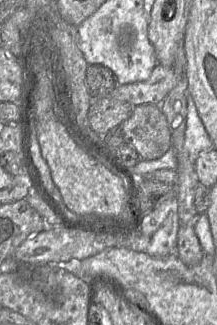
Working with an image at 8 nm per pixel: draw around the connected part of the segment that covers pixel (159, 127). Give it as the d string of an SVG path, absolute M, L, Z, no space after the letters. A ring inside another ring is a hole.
M158 105L135 106L120 128L124 142L136 150L140 160L158 159L172 145L166 116Z

